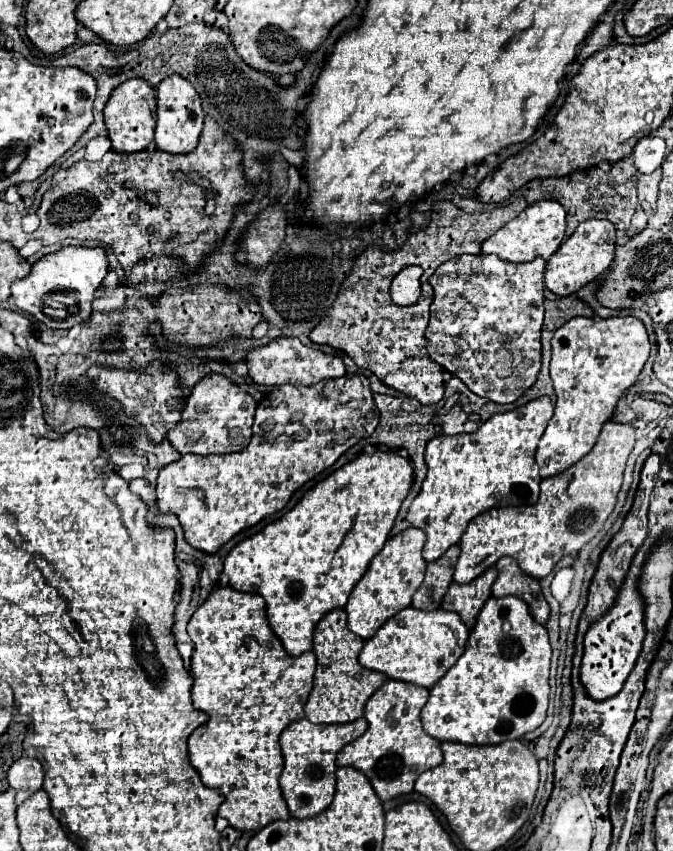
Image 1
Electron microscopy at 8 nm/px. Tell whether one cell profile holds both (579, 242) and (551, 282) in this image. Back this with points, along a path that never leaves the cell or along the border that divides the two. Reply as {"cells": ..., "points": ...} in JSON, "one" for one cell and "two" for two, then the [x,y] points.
{"cells":"one","points":[[584,256],[562,271]]}

